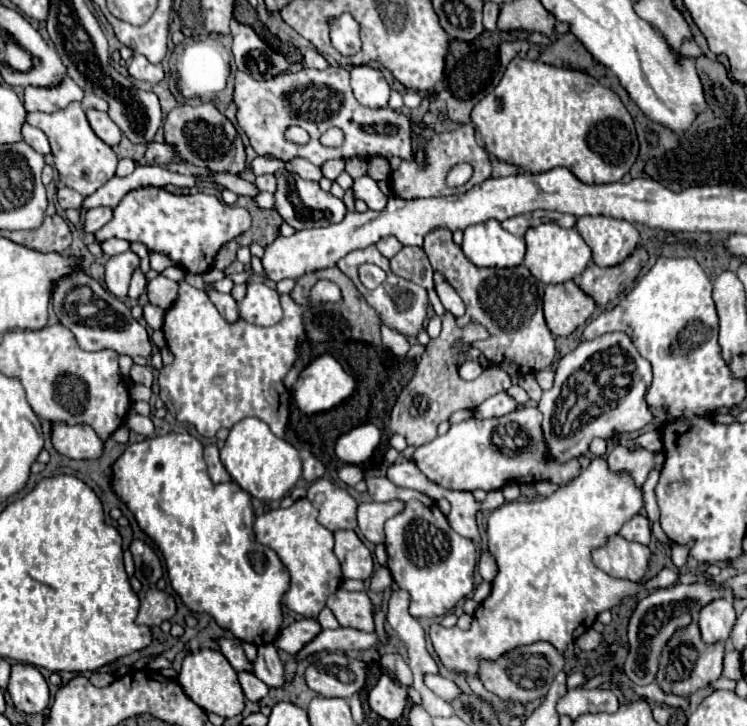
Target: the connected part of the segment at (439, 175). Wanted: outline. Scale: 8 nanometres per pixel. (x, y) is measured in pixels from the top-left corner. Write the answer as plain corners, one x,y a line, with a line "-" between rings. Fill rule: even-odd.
460,125
454,131
446,131
446,133
434,133
432,137
426,139
424,143
424,163
420,165
414,157
408,161
402,161
400,167
396,171
392,171
392,191
396,197
400,199
420,199
420,197
444,197
444,195
460,195
464,191
470,191
474,185
482,183
484,179
488,179
492,173
492,163
488,159
488,153
482,145
478,145
476,139
476,131
472,125
-
458,163
470,163
474,167
474,175
470,177
470,181
462,187
448,187
444,183
446,173
450,171
450,167
458,165

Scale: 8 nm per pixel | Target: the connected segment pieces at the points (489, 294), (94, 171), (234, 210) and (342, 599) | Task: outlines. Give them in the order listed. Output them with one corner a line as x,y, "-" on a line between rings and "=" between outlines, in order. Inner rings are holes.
436,229
436,231
430,231
426,237
424,237
424,251
430,259
430,265
436,273
444,275
444,279
456,289
456,293
464,299
466,303
466,313
462,317
458,317
458,325
466,325
468,321
478,321
482,323
490,335
492,335
492,341
476,341
474,347
482,349
484,355
498,367
502,367
506,373
514,375
526,375
530,371
542,371
546,367
552,365
554,361
554,337
544,321
544,313
542,313
542,295
544,295
544,283
538,281
524,265
518,265
518,267
510,267
510,269
482,269
482,267
476,267
474,263
470,263
466,259
466,255
462,253
462,249
452,241
452,231
448,229
=
70,103
68,107
54,111
54,113
28,113
26,121
38,129
42,129
52,145
52,155
54,155
54,167
60,173
60,181
82,193
82,195
92,195
100,185
104,185
110,177
114,177
118,157
112,151
110,145
106,145
90,127
86,119
86,111
82,103
=
144,187
130,191
114,209
112,221
96,231
96,241
120,237
126,241
140,241
150,251
158,251
174,259
184,271
206,273
214,265
218,249
248,231
250,215
238,205
226,205
214,195
174,195
162,187
=
338,589
328,597
326,603
336,615
342,627
354,627
360,631
374,631
372,601
366,591
344,591

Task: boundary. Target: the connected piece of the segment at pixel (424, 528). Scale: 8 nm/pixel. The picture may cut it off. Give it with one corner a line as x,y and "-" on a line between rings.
386,477
366,479
368,493
374,501
402,499
406,509
400,515
394,515
386,521
386,551
388,551
388,569
400,589
410,595
410,615
436,619
444,617
452,607
472,593
474,589
474,569
476,569
476,547
470,539
458,535
446,521
444,513
438,509
436,501
426,497
420,491
404,489
394,485

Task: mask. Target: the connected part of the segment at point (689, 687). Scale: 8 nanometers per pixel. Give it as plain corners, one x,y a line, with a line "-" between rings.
692,621
688,627
682,627
672,635
672,639
664,645
664,651
660,653
660,665
658,665
658,683
664,693
672,695
690,695
698,689
710,685
722,675
722,659
724,659
724,645
722,643
704,643
700,637
698,623

